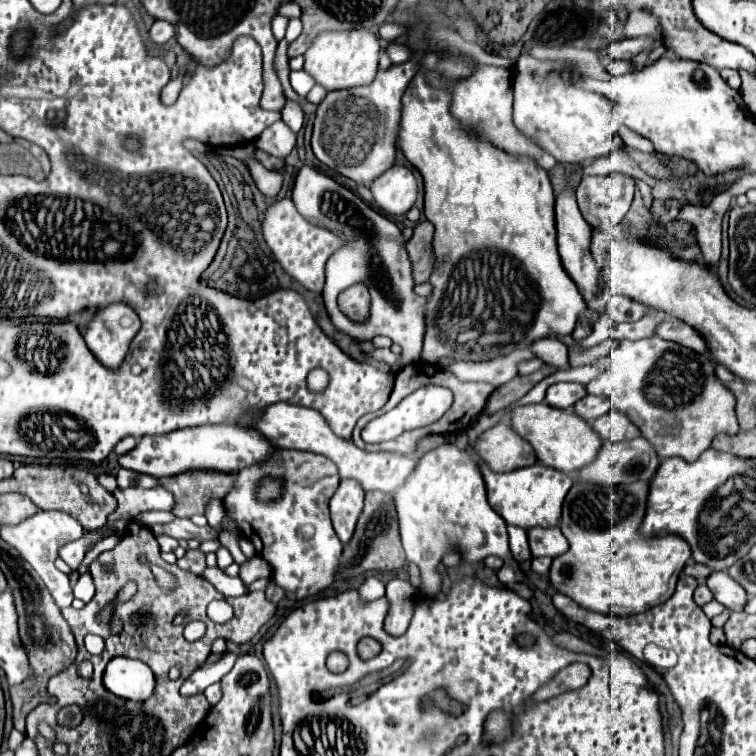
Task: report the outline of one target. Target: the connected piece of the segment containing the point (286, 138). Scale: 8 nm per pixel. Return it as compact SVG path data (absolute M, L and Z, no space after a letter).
M279 120L275 124L271 124L257 140L255 140L255 146L271 156L279 156L279 158L285 158L289 156L289 152L293 150L295 146L295 134L289 130L289 126Z

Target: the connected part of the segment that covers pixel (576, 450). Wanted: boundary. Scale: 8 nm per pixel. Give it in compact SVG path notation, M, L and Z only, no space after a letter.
M545 402L517 406L511 416L511 426L535 448L535 454L543 466L557 468L565 474L575 474L581 468L589 466L597 458L603 442L601 436L597 436L597 432L591 428L591 424L587 424L573 410L553 408Z

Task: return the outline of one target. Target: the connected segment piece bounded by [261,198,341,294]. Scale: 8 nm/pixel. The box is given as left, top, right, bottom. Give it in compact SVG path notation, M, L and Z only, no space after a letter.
M283 198L275 204L269 204L263 212L263 222L261 222L261 234L273 252L275 260L279 260L281 268L297 280L306 289L316 294L320 294L325 284L325 262L327 258L339 248L341 240L333 232L309 224L295 208L293 200Z

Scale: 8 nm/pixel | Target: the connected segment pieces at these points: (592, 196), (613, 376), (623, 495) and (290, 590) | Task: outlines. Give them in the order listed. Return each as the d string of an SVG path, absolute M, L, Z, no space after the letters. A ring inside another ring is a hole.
M629 174L589 176L577 186L577 204L593 228L611 228L621 222L633 200L635 182Z
M643 338L643 340L621 340L619 346L609 354L609 356L601 356L593 362L593 366L599 368L599 374L585 384L587 392L589 394L605 394L611 402L613 402L613 408L617 408L619 412L625 412L629 416L629 420L641 430L641 436L645 436L657 450L659 458L671 458L671 456L681 456L685 458L687 462L695 462L703 450L707 450L711 446L711 440L713 436L725 432L725 434L737 434L739 432L739 424L737 424L737 410L735 410L735 404L737 404L737 398L733 396L733 392L729 392L729 388L715 376L715 368L711 364L711 360L707 358L707 354L699 354L699 352L693 352L685 346L679 346L679 344L673 344L673 342L665 342L661 338Z
M575 482L563 502L563 516L561 516L561 532L565 532L569 540L569 550L551 564L551 584L557 592L573 598L579 606L603 612L611 616L631 616L637 612L645 612L661 602L665 602L673 592L675 584L691 558L689 544L675 534L667 536L653 536L645 538L639 528L645 518L647 510L647 496L649 496L649 482L633 482L633 484L619 484L619 486L601 486L589 482Z
M283 450L269 462L243 468L235 476L235 484L223 498L229 518L237 522L243 536L261 540L259 554L271 564L273 580L285 588L287 598L303 600L327 588L333 582L335 568L341 556L341 542L331 526L329 500L339 486L337 466L319 454ZM261 478L283 478L285 486L277 500L259 500L257 484Z

